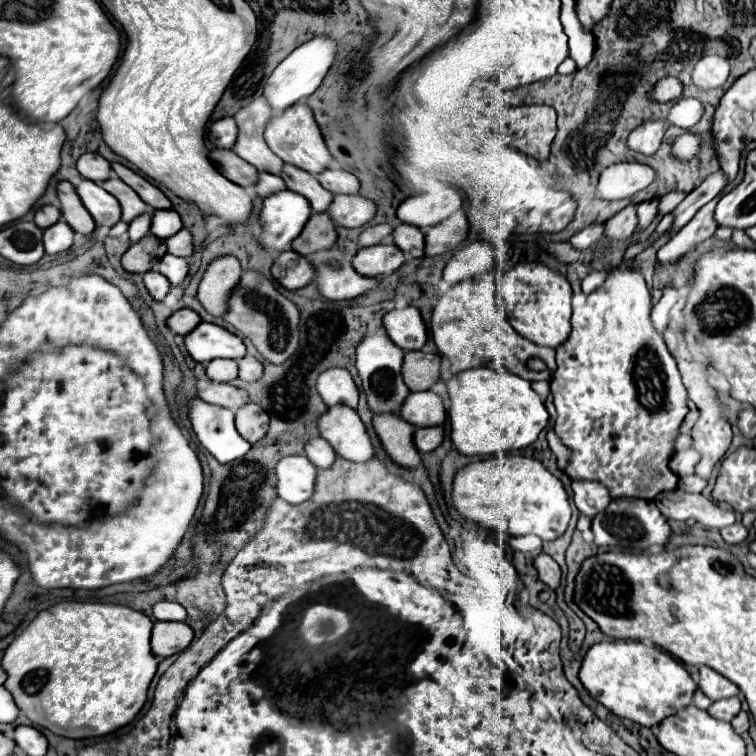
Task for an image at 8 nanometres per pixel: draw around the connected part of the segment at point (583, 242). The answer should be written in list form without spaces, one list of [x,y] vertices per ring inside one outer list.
[[[590,225],[586,229],[582,229],[580,233],[576,233],[572,239],[570,239],[572,245],[576,245],[580,251],[586,251],[590,245],[596,243],[596,227]]]

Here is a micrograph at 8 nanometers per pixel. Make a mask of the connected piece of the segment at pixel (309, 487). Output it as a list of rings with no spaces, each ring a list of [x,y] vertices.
[[[304,455],[284,457],[276,465],[276,475],[278,475],[278,495],[284,501],[298,505],[314,495],[318,469]]]

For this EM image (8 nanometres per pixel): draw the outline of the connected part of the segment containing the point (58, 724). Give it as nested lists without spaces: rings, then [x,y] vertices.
[[[60,603],[42,611],[22,635],[18,635],[2,657],[8,679],[4,687],[12,693],[20,711],[38,727],[68,739],[102,737],[128,725],[144,707],[148,685],[156,673],[158,659],[150,651],[152,621],[126,605],[112,603]]]

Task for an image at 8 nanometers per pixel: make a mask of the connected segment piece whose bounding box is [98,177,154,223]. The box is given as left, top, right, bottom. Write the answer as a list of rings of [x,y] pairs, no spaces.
[[[112,177],[112,179],[106,179],[102,183],[98,183],[102,189],[106,189],[110,195],[114,195],[122,207],[122,221],[130,223],[134,217],[142,215],[142,213],[152,213],[154,209],[150,205],[146,205],[134,189],[130,189],[126,183],[122,183],[122,179],[118,177]]]

